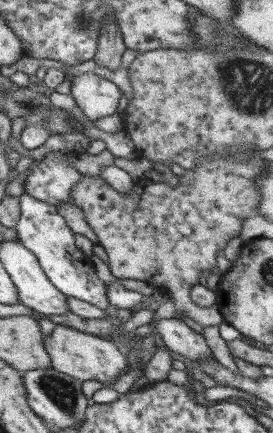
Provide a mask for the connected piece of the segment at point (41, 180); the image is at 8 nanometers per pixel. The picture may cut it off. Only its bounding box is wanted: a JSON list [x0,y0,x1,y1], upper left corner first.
[23,151,83,206]

